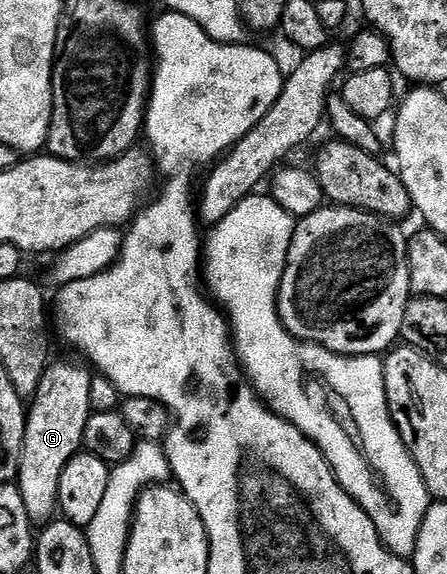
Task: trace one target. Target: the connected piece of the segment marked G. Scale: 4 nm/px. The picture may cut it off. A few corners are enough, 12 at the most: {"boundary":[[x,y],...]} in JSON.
{"boundary":[[47,366],[26,416],[16,486],[55,502],[90,420],[89,370]]}

